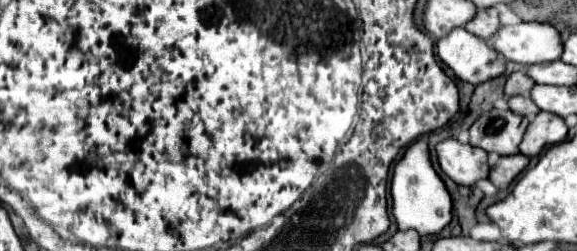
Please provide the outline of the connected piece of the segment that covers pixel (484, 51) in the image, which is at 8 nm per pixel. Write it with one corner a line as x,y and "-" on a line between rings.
463,27
437,41
437,55
459,79
471,85
497,79
505,73
505,59
487,41
477,39

